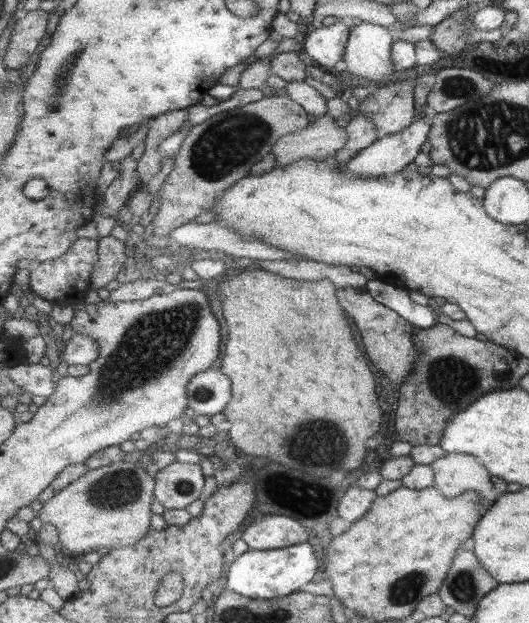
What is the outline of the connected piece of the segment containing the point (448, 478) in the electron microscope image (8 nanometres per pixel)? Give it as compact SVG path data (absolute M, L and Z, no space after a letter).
M448 453L445 458L436 460L432 465L436 474L435 486L445 496L459 498L469 490L481 494L482 506L479 512L482 516L499 500L493 484L493 474L480 458L465 453Z

